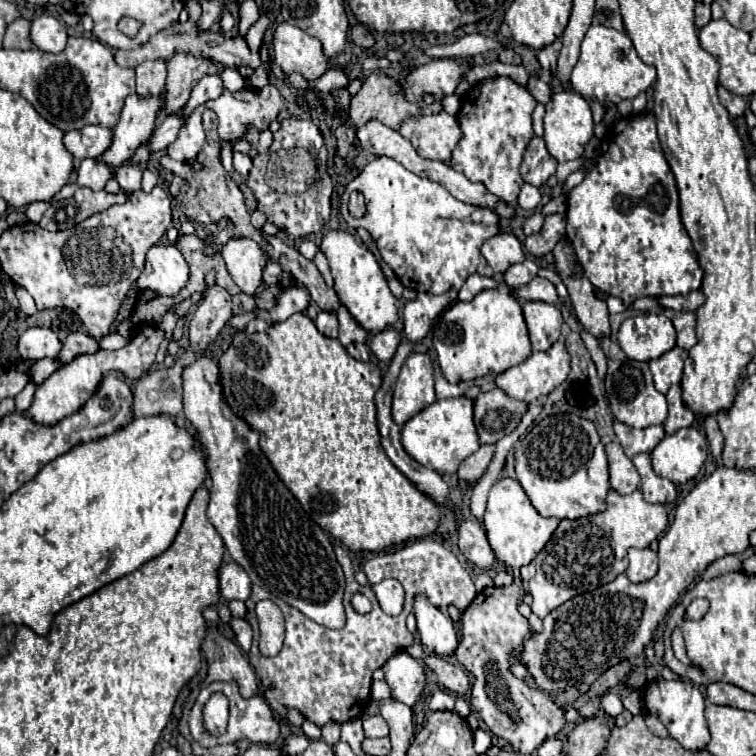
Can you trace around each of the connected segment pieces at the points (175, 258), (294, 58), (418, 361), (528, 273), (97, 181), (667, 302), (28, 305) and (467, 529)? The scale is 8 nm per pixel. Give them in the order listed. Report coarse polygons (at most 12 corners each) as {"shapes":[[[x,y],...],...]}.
{"shapes":[[[153,245],[137,291],[175,297],[189,265],[171,245]],[[289,23],[275,29],[273,61],[285,75],[327,71],[321,41]],[[411,353],[393,391],[399,427],[437,401],[433,359]],[[533,259],[511,265],[505,283],[513,289],[537,277],[539,265]],[[83,159],[77,181],[65,185],[53,201],[71,197],[75,189],[105,187],[113,175],[103,161]],[[687,295],[661,297],[661,307],[673,311],[695,311],[705,295]],[[15,287],[19,309],[33,315],[37,311],[33,297],[23,287]],[[479,521],[459,523],[459,551],[481,569],[497,557]]]}

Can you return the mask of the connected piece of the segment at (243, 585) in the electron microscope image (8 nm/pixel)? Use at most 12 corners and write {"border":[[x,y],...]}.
{"border":[[235,561],[221,563],[219,591],[245,601],[251,579]]}

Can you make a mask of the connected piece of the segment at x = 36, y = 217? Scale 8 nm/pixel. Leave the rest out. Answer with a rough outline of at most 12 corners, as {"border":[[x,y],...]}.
{"border":[[31,203],[25,211],[33,223],[41,221],[51,203]]}

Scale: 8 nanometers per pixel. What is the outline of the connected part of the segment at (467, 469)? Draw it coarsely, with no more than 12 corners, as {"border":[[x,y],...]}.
{"border":[[481,445],[459,465],[459,479],[479,481],[485,475],[495,445]]}

